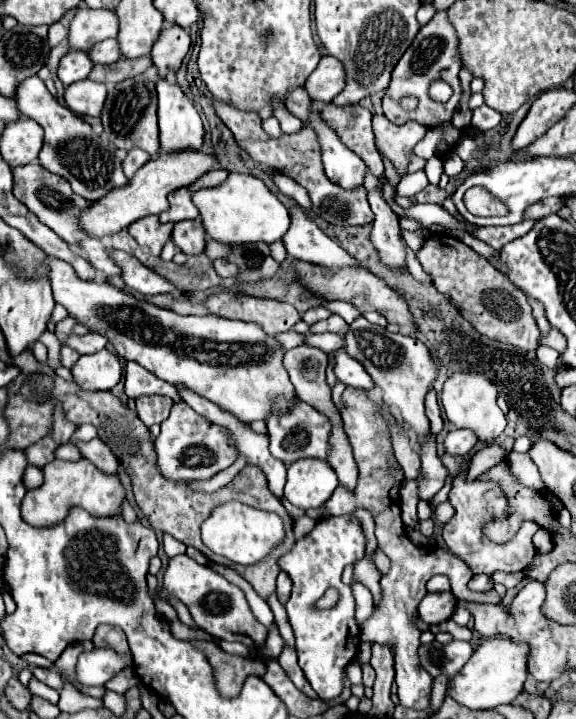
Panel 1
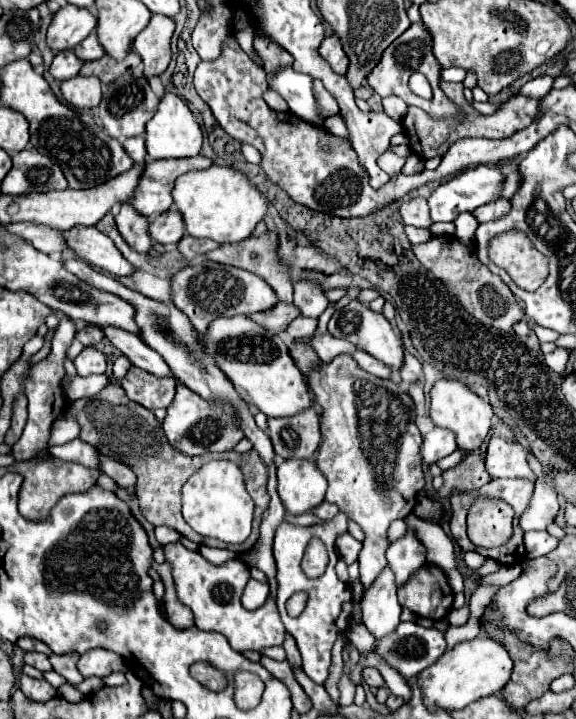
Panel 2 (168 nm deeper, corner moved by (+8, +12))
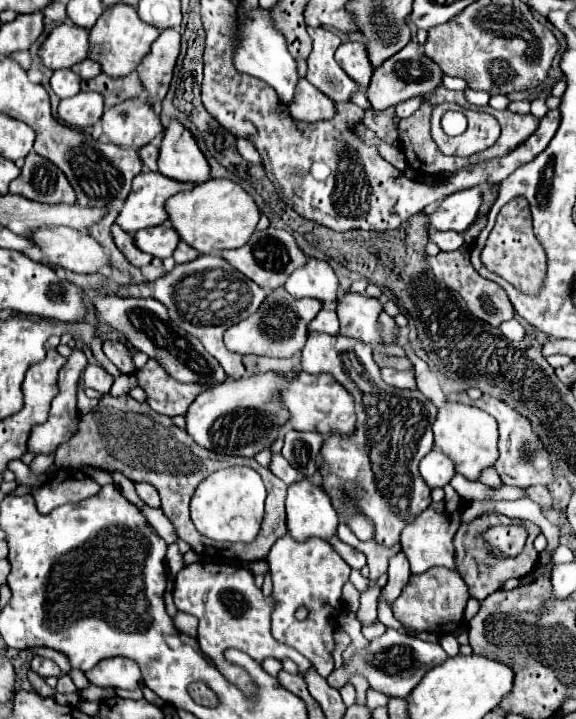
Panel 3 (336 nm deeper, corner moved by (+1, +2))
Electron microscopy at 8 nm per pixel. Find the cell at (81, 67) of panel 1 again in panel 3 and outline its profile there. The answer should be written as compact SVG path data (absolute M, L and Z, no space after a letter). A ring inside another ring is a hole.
M70 68L54 72L52 78L50 78L50 86L52 86L54 94L56 94L60 100L78 94L78 92L80 92L80 82L82 82L82 80L78 78L78 74L74 74Z

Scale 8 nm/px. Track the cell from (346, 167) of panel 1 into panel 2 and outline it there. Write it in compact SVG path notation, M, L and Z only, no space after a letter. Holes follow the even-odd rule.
M279 66L273 74L267 76L269 88L285 98L289 110L299 118L323 126L321 116L317 114L317 102L313 98L313 78L293 70L293 66Z

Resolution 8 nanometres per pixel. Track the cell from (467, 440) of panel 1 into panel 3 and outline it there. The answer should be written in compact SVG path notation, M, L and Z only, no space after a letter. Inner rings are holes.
M432 448L432 452L428 452L420 462L420 474L430 488L436 486L442 488L452 480L456 470L454 470L454 462L450 462L450 458L442 454L442 450Z

